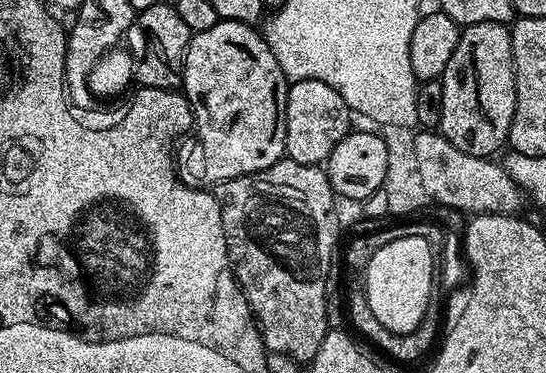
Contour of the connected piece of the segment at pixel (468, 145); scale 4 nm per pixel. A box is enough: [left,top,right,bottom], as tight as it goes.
[440,22,516,159]

